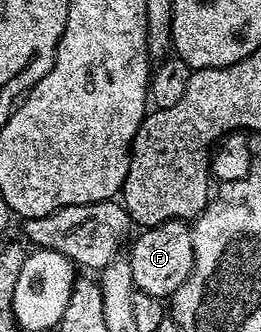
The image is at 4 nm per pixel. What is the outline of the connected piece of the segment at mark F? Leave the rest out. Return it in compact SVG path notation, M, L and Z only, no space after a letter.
M172 219L158 227L147 227L140 232L137 240L132 240L127 251L127 258L131 265L131 277L135 281L137 290L151 293L151 297L168 300L191 277L193 262L195 261L195 245L193 244L193 229L188 222Z

